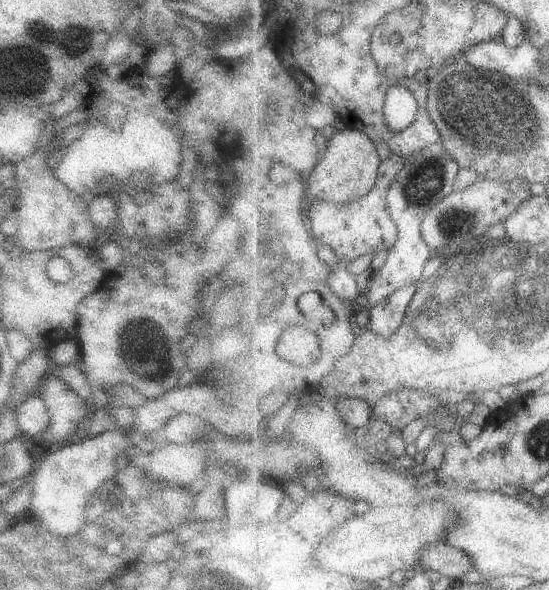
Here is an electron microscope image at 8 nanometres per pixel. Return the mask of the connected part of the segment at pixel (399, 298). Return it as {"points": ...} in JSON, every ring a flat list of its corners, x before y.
{"points":[[419,284,409,285,398,290,386,301,374,305,370,309,370,321,367,326,382,337,391,338,403,326,404,320]]}

